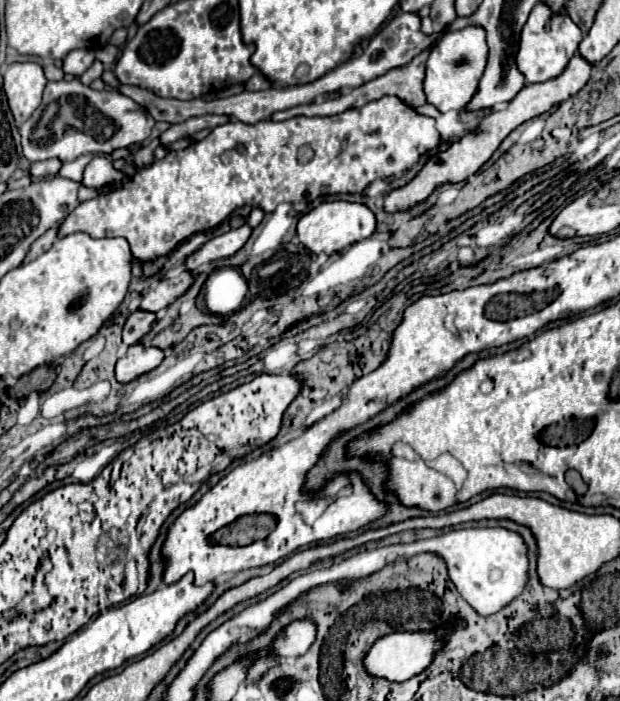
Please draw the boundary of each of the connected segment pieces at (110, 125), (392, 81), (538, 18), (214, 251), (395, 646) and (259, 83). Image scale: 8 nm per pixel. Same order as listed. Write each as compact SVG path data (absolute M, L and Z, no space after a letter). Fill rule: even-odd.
M80 80L48 82L38 110L20 126L22 152L30 162L60 158L62 162L76 160L84 154L110 154L116 148L126 148L144 142L154 126L154 118L132 98L116 90L92 90Z
M434 44L430 48L426 48L424 52L420 52L412 62L408 62L406 66L400 66L398 70L390 70L390 74L384 74L382 78L376 78L374 82L368 82L366 86L360 86L360 88L352 88L348 90L344 96L340 98L328 98L324 102L312 102L312 104L306 104L306 106L296 106L296 108L290 108L290 110L284 110L284 112L276 112L272 116L272 120L288 120L288 118L294 118L294 116L334 116L334 114L340 114L342 110L348 110L348 108L354 108L354 106L362 106L374 98L382 98L386 94L394 94L398 96L400 100L404 100L406 104L410 106L422 106L422 102L426 102L426 96L424 96L424 74L426 74L426 60L428 60L428 54L430 50L434 48Z
M538 2L534 6L534 10L530 12L530 18L522 30L522 46L520 46L518 58L516 58L518 70L522 70L522 74L526 76L526 80L530 84L552 80L564 72L570 58L578 52L582 38L584 36L582 36L580 28L570 20L570 16L558 18L550 10L546 10L546 6L542 6L542 2Z
M248 224L240 226L238 230L230 230L222 236L216 236L212 240L208 240L200 250L196 250L188 260L186 266L188 270L196 270L202 264L210 264L212 260L220 260L220 258L230 258L234 256L250 238L252 228Z
M436 630L436 632L430 632L430 634L422 634L422 632L398 632L398 634L390 634L386 638L380 638L370 654L366 654L364 658L364 664L366 664L366 670L372 674L372 676L380 676L380 678L388 678L392 682L402 682L402 680L408 680L412 678L414 674L420 674L434 658L434 654L440 650L442 646L442 640L444 640L444 634L446 630Z
M256 72L250 80L246 80L246 84L244 84L244 88L246 90L266 90L266 88L270 88L272 84L260 74L260 72Z

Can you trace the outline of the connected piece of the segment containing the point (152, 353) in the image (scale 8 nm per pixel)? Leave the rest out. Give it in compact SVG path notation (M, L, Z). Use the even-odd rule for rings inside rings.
M132 344L128 348L128 354L116 362L116 380L122 384L132 382L138 376L160 366L162 360L164 360L164 352L160 348Z

